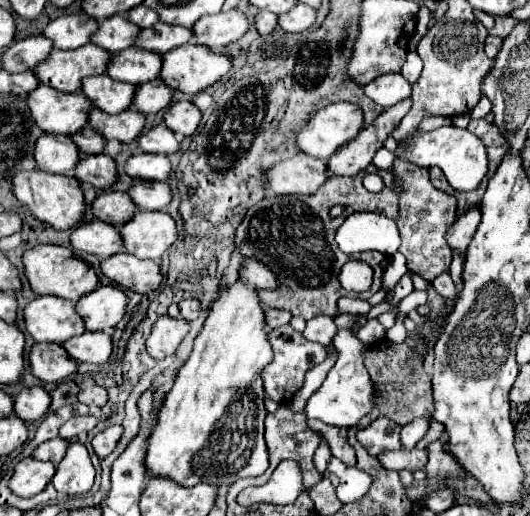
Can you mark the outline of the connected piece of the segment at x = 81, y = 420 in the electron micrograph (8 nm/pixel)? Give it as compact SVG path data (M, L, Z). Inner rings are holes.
M73 417L71 421L67 421L63 427L61 427L61 433L59 433L59 437L63 437L63 439L73 439L73 437L77 437L77 435L81 435L81 433L89 433L95 425L97 425L97 421L99 419L95 419L95 417Z

